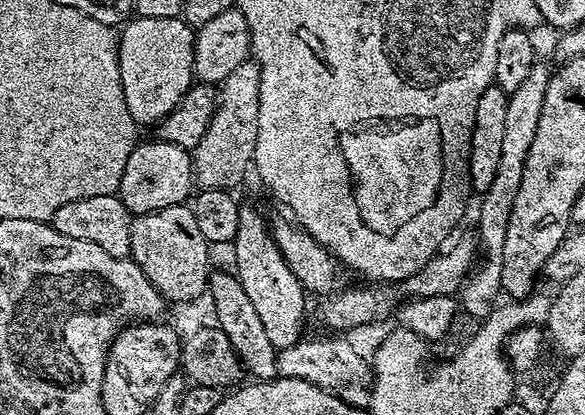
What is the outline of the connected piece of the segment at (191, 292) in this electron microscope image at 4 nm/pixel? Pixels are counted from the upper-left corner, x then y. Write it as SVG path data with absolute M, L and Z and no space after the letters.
M178 203L169 209L157 209L153 213L136 215L129 229L130 258L149 277L149 281L161 293L168 304L189 302L207 289L213 270L207 242L201 237L201 229L193 218L190 206Z

